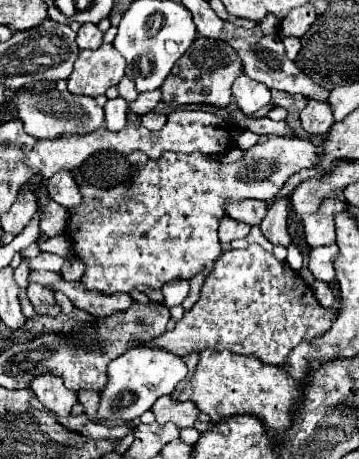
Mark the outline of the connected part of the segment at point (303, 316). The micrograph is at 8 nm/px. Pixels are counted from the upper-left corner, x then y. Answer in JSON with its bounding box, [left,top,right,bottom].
[142,245,336,365]

